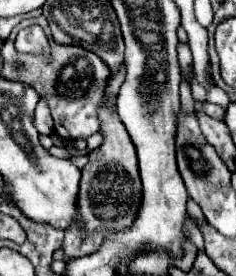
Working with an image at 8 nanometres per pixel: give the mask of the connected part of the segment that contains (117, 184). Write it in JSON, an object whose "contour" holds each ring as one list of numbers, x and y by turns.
{"contour":[[122,64,120,70,108,78,108,84,106,84,100,108,98,108,100,134,104,136,104,142,100,144,100,148,96,148,88,154,88,164,82,168,80,192,78,192,78,216,82,222,88,222,88,224,84,224,84,238,74,238,74,226,70,226,70,230,66,230,66,238,64,238,64,246,62,246,66,252,66,260,96,252,100,248,106,232,118,232,118,230,128,228,132,224,138,204,142,200,136,148,134,148,130,134,126,132,122,120,118,118,116,108,108,106,108,100,116,98,116,92,120,90,120,86,124,82,124,70,126,70,126,64]]}

